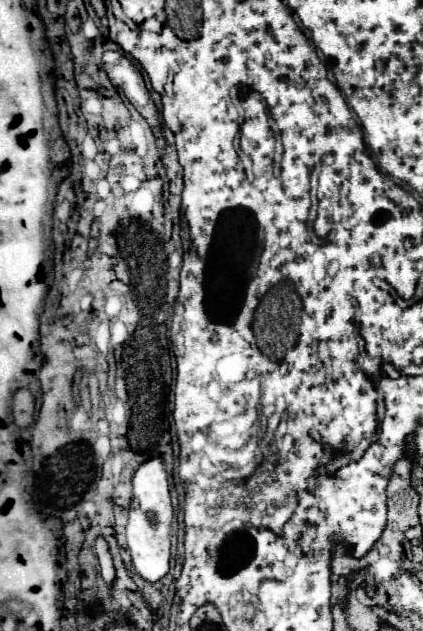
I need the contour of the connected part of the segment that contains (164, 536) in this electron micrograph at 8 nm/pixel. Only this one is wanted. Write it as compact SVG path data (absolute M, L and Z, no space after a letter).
M153 458L135 472L133 476L133 498L129 508L129 522L127 522L127 550L133 560L135 572L145 582L157 582L169 572L169 556L171 556L171 522L173 520L173 506L169 496L169 482L163 462Z

